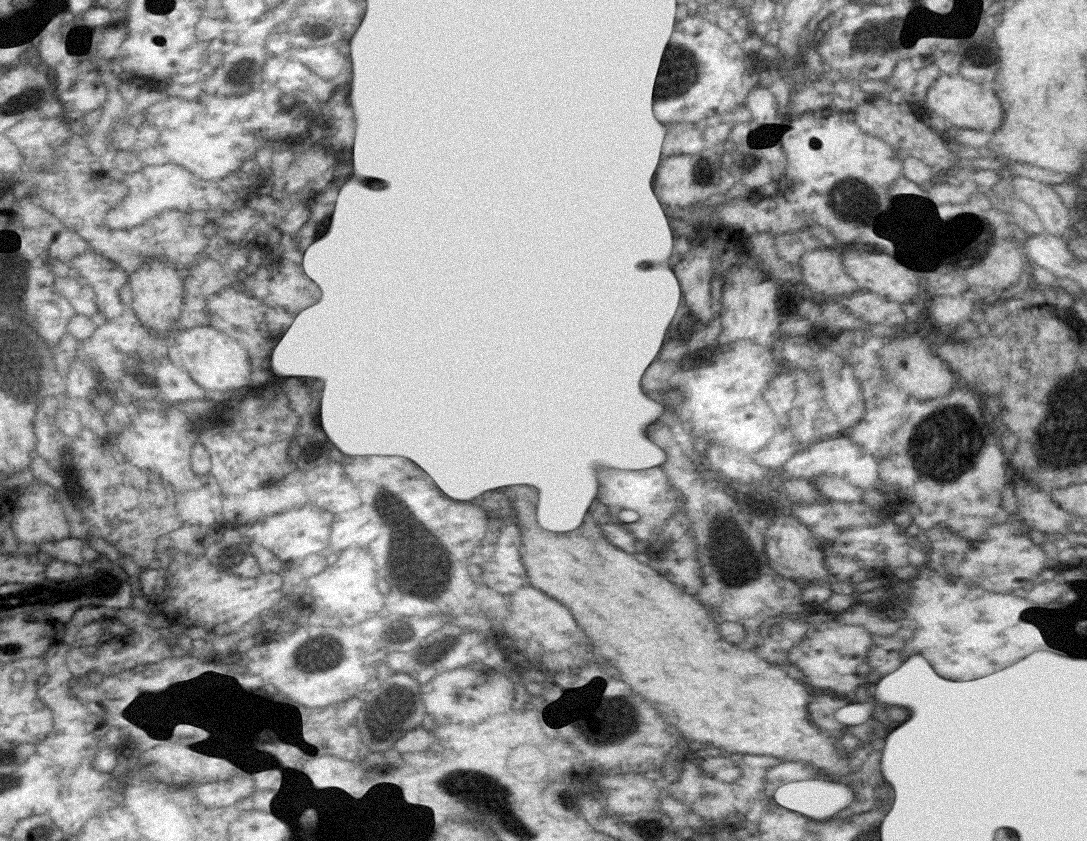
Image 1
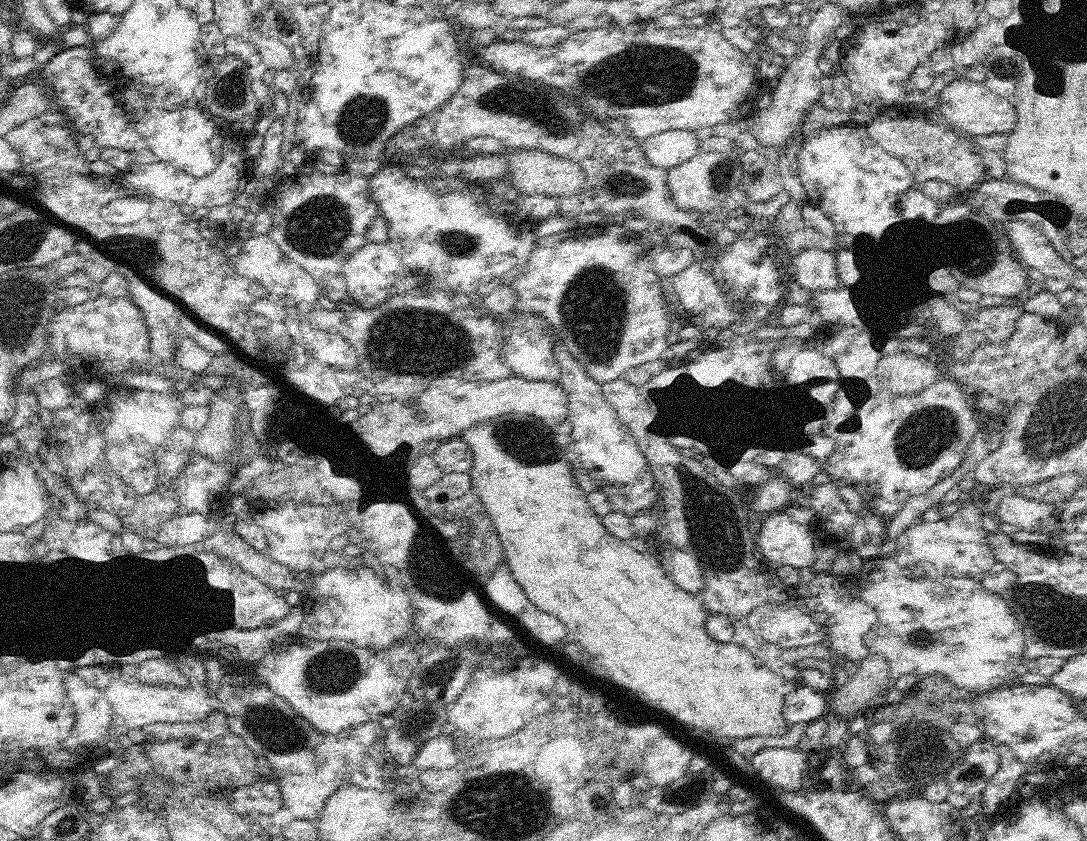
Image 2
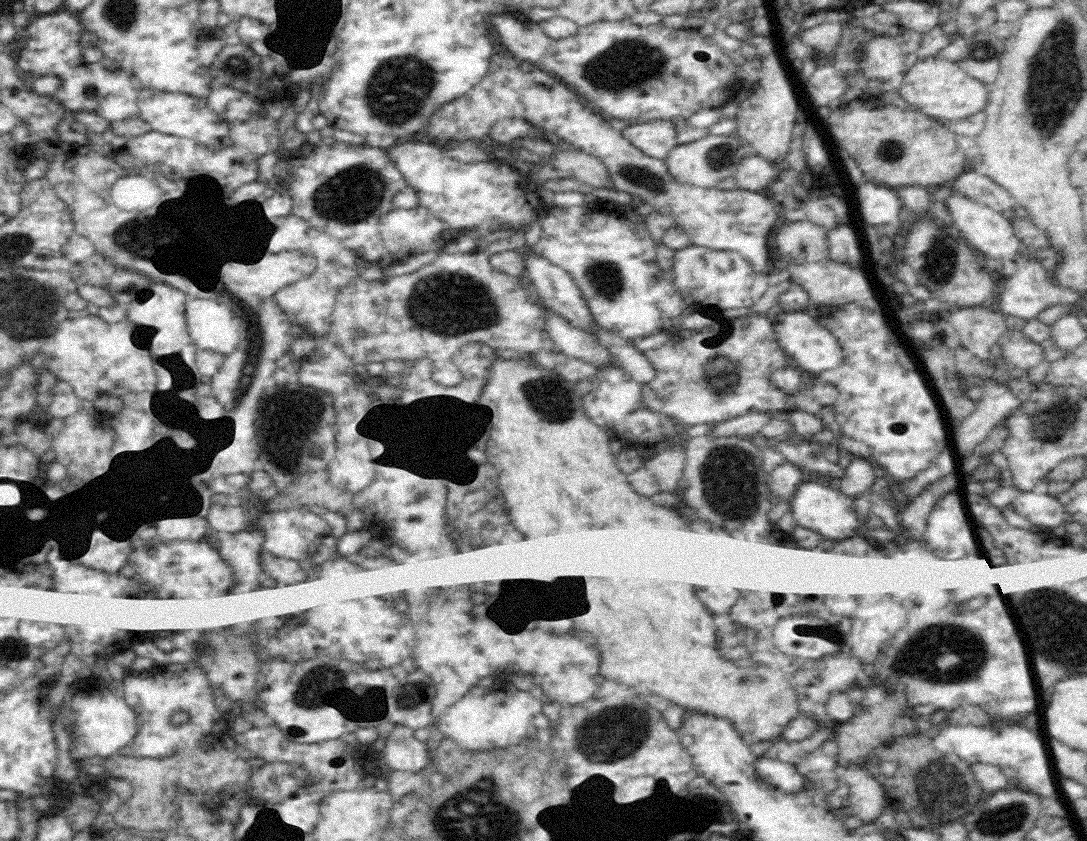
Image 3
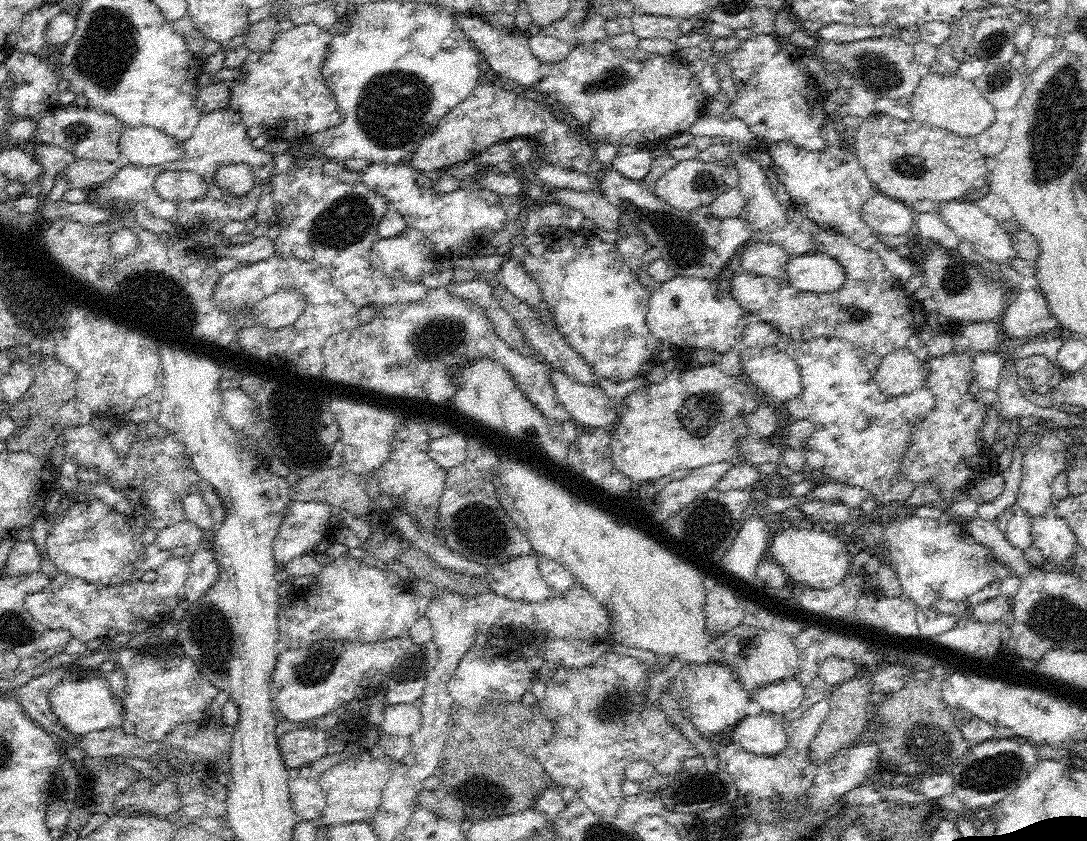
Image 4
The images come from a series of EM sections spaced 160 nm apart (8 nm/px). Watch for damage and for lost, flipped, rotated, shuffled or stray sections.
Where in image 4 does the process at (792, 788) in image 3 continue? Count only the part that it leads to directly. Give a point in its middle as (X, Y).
(760, 734)

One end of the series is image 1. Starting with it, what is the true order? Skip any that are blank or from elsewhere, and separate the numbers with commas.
1, 2, 3, 4

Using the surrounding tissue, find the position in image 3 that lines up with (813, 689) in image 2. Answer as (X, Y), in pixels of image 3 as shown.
(832, 708)

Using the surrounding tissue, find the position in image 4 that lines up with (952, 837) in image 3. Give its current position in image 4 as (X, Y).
(947, 790)

